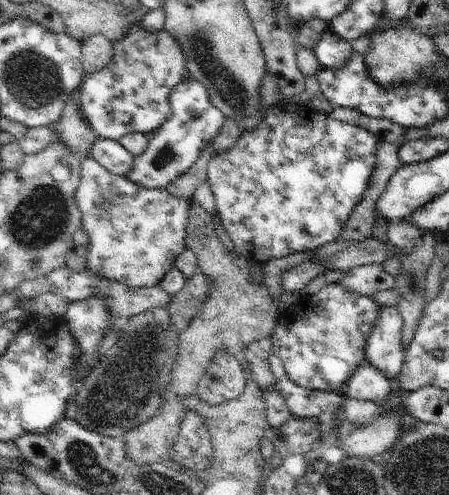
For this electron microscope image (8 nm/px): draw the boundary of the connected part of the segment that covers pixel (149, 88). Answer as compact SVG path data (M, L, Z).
M141 21L130 24L129 30L127 36L121 36L121 40L113 42L113 58L99 72L85 77L76 92L83 119L99 138L118 141L121 136L135 132L149 137L171 116L169 94L173 92L173 88L183 80L190 79L187 56L181 50L181 44L167 30L149 32L141 26Z

